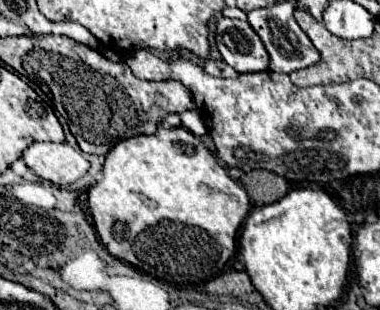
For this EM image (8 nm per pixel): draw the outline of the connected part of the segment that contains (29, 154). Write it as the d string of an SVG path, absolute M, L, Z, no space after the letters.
M33 142L23 152L23 160L39 178L61 188L79 180L89 170L89 162L83 158L83 154L65 142Z

